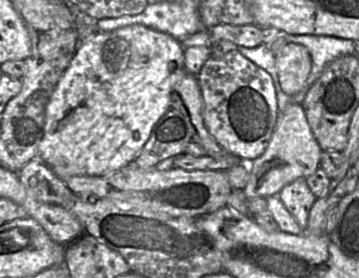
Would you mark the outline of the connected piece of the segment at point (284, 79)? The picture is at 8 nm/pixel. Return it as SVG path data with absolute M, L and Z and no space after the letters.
M287 43L274 53L274 57L282 91L290 96L298 94L312 67L308 49L297 43Z

